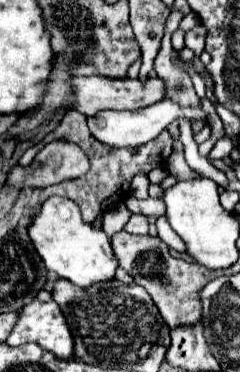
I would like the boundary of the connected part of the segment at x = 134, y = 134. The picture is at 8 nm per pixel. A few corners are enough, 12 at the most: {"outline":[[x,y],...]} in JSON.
{"outline":[[171,99],[147,109],[103,111],[87,119],[109,147],[139,147],[169,123],[203,121],[203,107]]}

